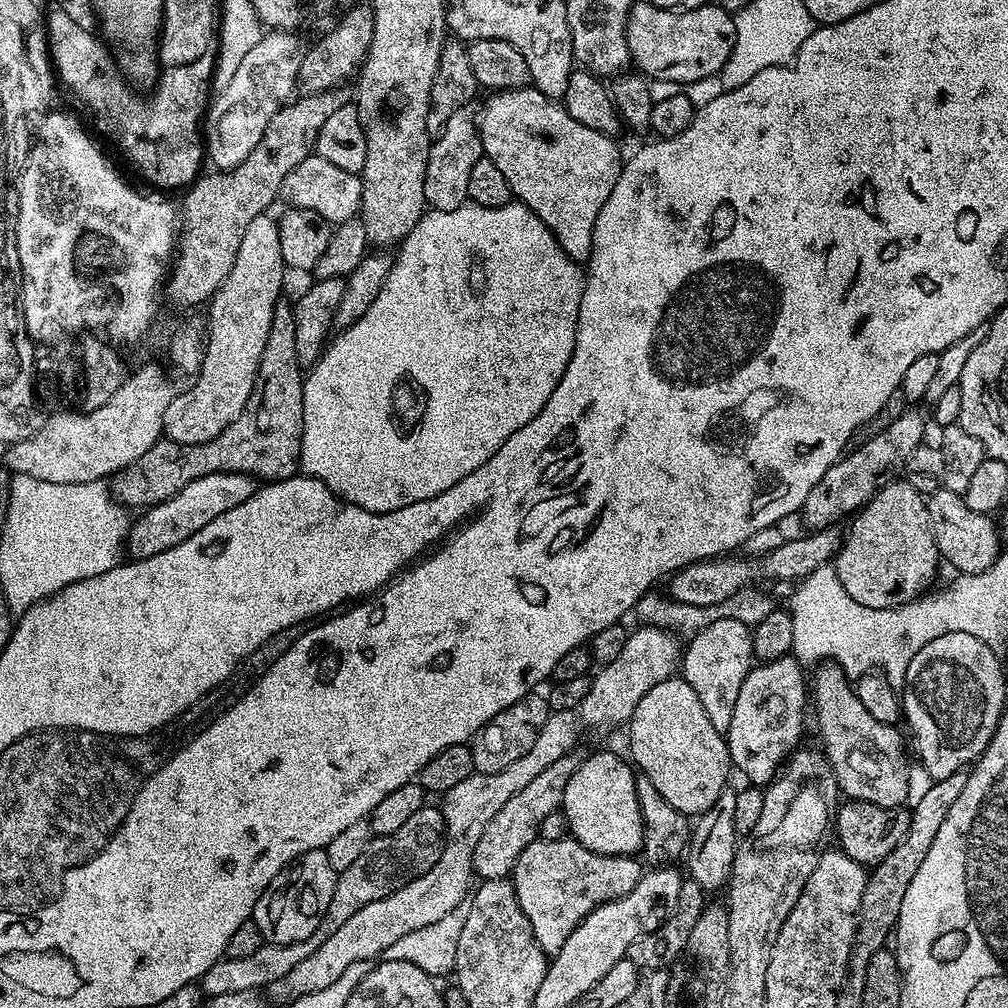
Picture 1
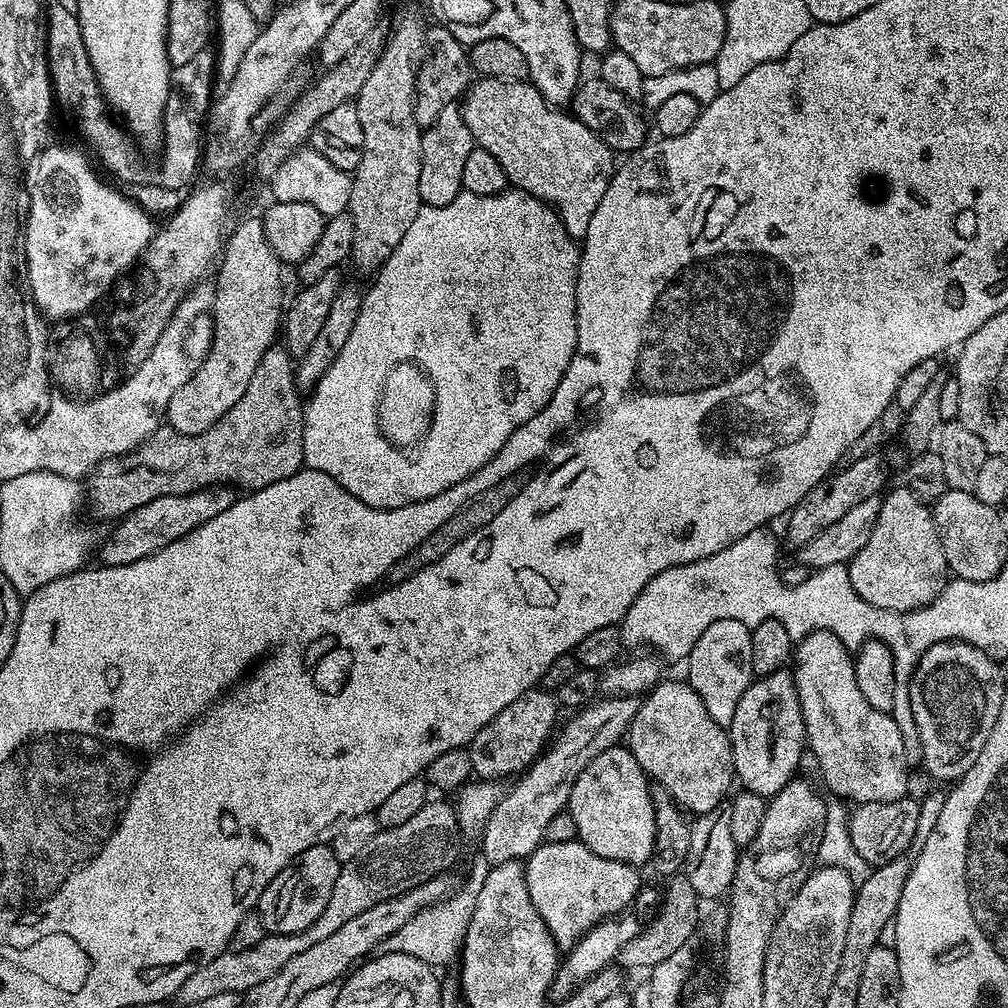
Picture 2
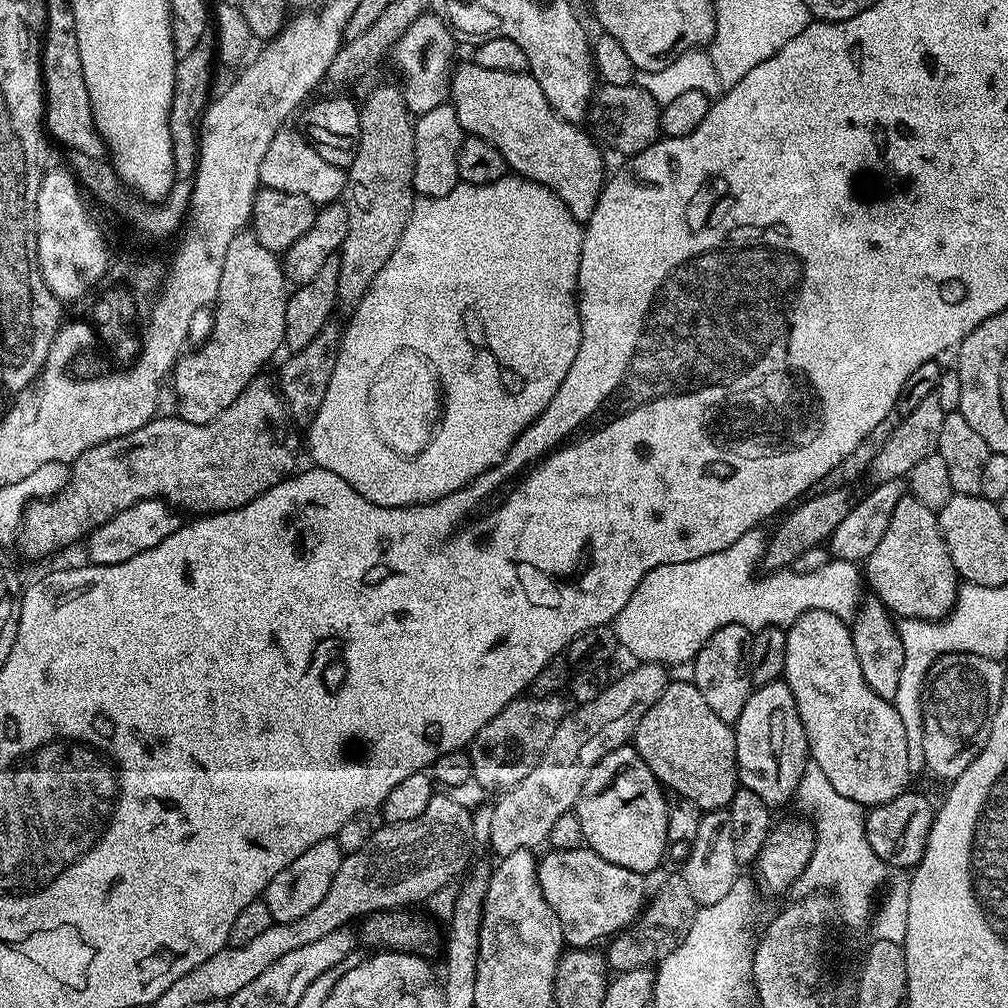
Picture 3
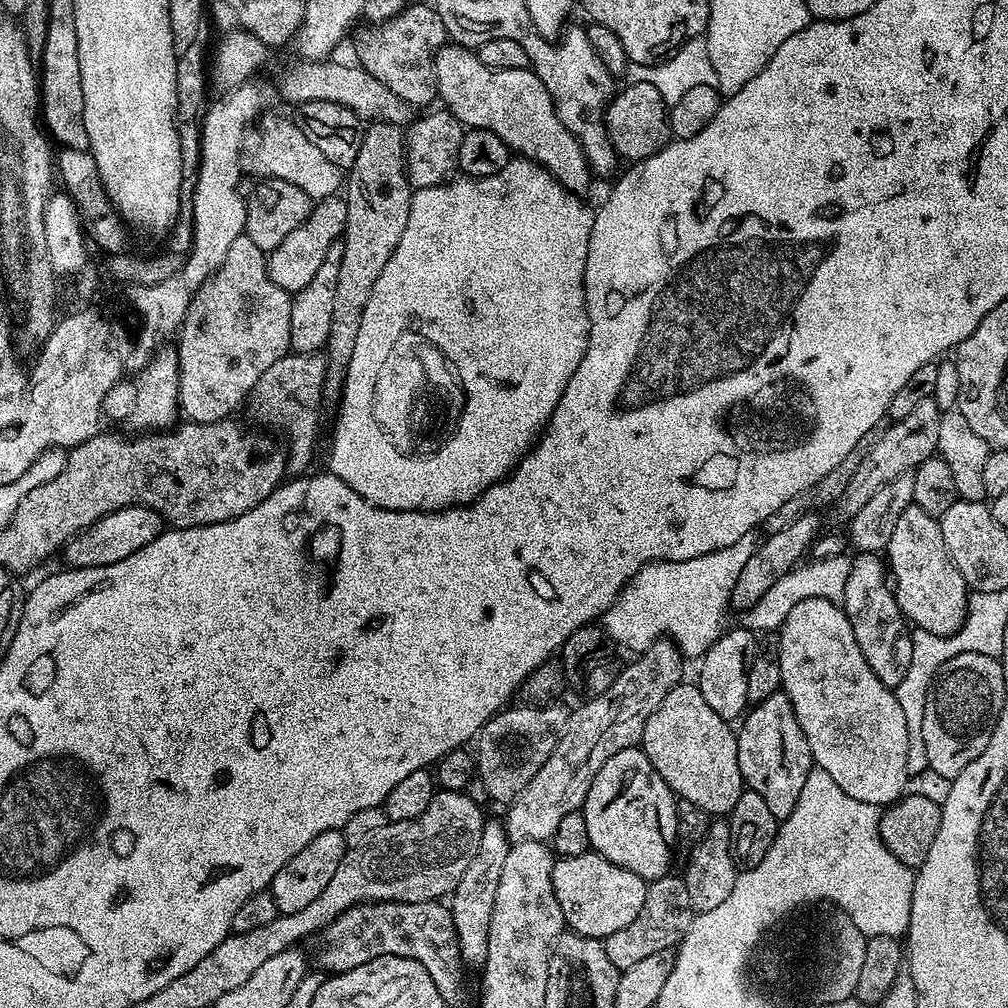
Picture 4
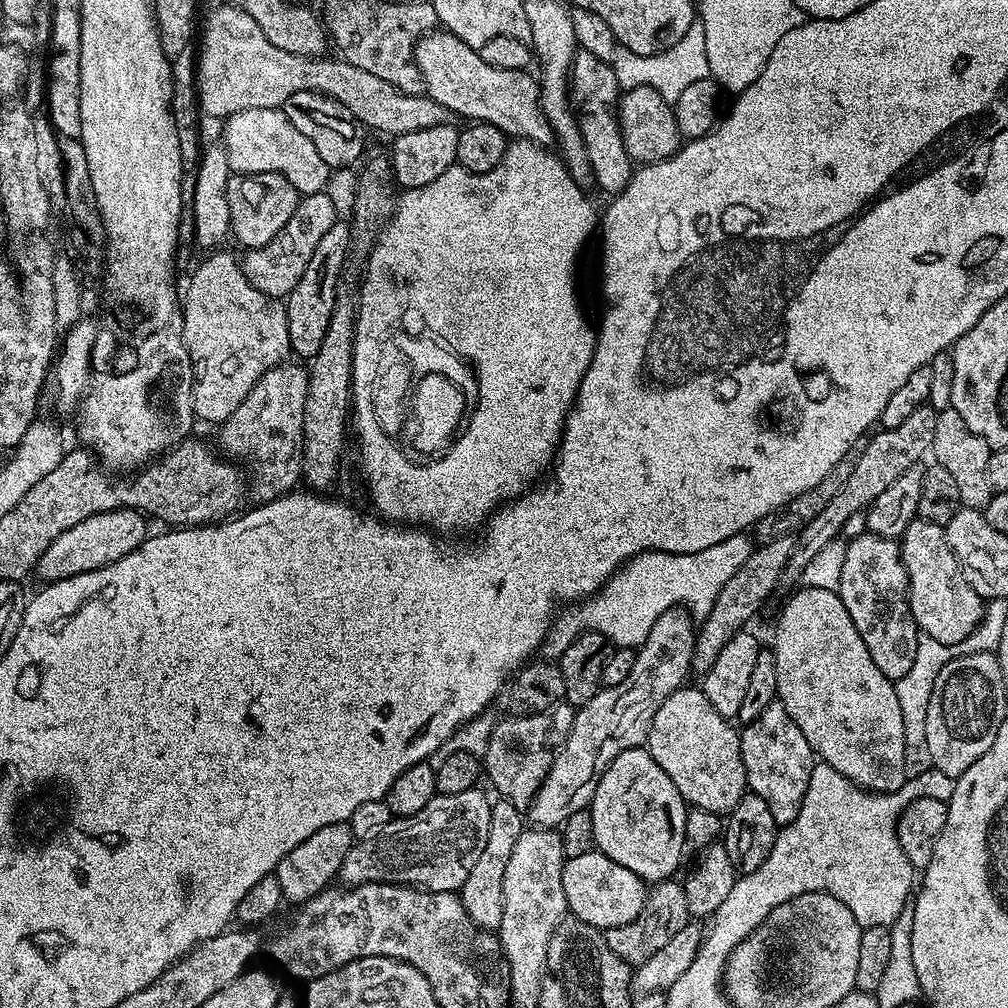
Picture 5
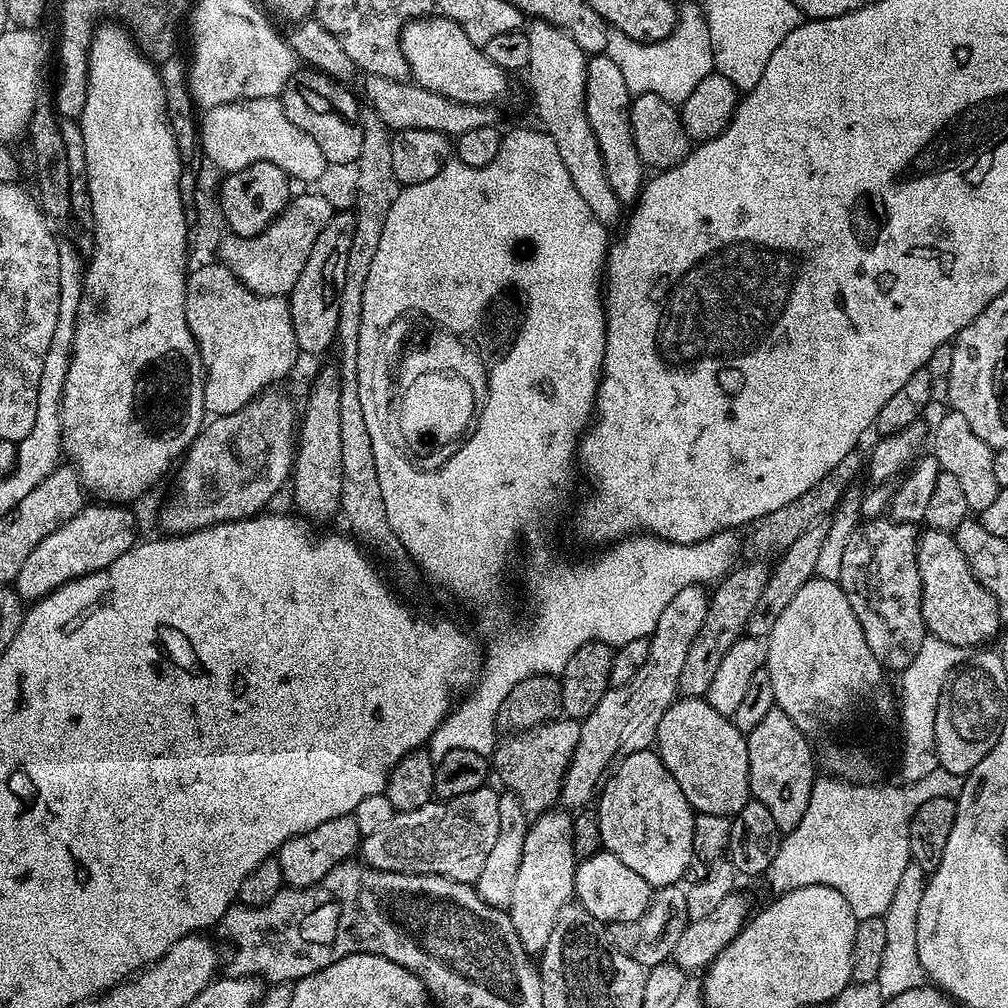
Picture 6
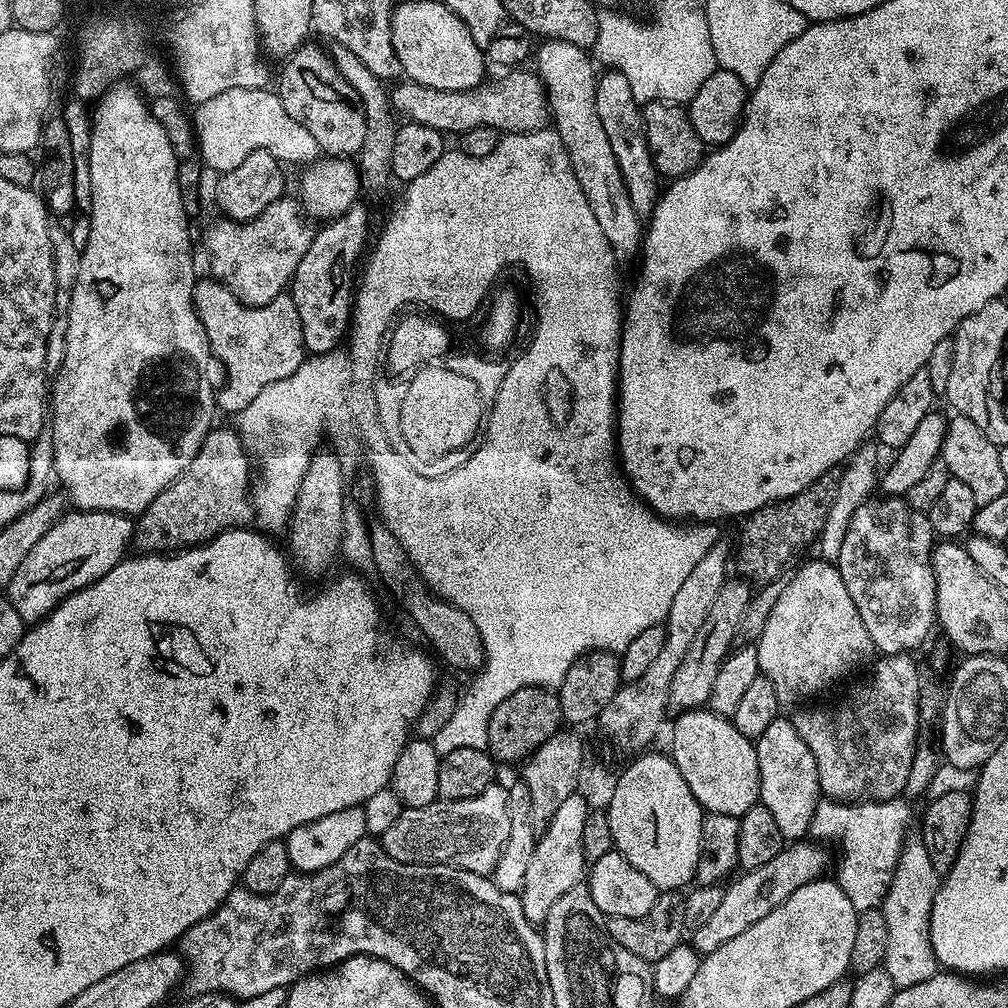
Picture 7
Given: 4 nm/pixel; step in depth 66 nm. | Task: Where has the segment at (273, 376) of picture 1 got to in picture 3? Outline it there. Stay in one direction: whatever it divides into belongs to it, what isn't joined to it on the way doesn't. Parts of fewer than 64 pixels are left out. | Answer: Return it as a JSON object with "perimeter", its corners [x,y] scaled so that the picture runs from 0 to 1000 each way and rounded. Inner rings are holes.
{"perimeter":[[[259,371],[208,419],[193,421],[185,419],[177,411],[159,411],[129,431],[85,446],[71,457],[67,479],[55,492],[37,494],[24,505],[20,526],[14,532],[15,539],[20,539],[21,550],[32,556],[52,552],[69,543],[74,536],[82,537],[94,524],[142,496],[162,496],[175,506],[184,504],[187,508],[194,508],[190,510],[209,510],[244,502],[264,486],[276,482],[276,478],[285,476],[295,467],[294,455],[298,448],[300,452],[300,433],[294,430],[295,418],[275,385],[271,374],[269,377],[266,371]]]}

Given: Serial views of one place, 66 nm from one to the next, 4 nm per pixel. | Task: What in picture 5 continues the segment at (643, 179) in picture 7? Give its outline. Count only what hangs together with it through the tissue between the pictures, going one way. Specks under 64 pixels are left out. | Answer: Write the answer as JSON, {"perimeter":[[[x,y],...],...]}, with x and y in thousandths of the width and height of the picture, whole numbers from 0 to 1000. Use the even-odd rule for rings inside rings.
{"perimeter":[[[572,51],[567,63],[565,76],[565,94],[568,108],[575,120],[577,141],[581,141],[581,155],[585,157],[586,178],[602,192],[621,188],[627,180],[629,164],[621,153],[617,141],[613,104],[617,94],[608,64],[602,60],[589,58],[589,54]]]}

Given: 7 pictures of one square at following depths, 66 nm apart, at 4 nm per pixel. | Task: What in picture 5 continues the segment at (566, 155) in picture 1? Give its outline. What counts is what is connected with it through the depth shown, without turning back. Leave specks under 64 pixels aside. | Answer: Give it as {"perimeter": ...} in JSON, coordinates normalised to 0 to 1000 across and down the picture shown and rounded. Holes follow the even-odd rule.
{"perimeter":[[[430,30],[413,43],[413,63],[419,69],[421,91],[431,97],[431,101],[438,101],[447,109],[449,116],[461,115],[464,121],[475,121],[494,125],[500,134],[513,139],[525,139],[541,145],[549,142],[548,126],[536,104],[536,84],[531,74],[524,69],[494,69],[482,62],[478,62],[473,49],[462,46],[458,38],[454,38],[446,30]]]}

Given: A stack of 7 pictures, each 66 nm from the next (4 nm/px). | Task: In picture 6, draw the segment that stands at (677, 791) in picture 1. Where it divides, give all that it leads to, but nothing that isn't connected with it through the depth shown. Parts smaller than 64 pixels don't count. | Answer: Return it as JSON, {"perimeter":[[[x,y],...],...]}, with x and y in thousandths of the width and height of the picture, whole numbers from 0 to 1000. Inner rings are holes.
{"perimeter":[[[672,692],[657,708],[649,735],[656,756],[691,807],[730,811],[744,793],[742,732],[698,692]]]}

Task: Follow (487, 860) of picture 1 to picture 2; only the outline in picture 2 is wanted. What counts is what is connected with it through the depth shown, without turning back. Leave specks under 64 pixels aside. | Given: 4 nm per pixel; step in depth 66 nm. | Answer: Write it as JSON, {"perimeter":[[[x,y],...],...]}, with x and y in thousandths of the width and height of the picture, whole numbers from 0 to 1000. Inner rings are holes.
{"perimeter":[[[631,690],[595,692],[574,703],[568,709],[571,711],[560,723],[555,723],[554,729],[536,753],[509,777],[513,777],[509,782],[505,781],[501,785],[498,796],[494,796],[478,822],[478,847],[485,858],[491,859],[507,853],[519,854],[530,842],[541,836],[542,819],[550,808],[563,803],[571,770],[577,768],[577,764],[581,764],[583,757],[593,752],[593,748],[612,741],[620,733],[635,699],[636,695]]]}

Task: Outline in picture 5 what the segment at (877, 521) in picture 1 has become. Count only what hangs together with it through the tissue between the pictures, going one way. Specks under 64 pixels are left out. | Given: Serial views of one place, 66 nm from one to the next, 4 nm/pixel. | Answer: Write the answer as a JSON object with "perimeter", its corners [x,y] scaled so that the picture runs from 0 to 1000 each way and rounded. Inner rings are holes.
{"perimeter":[[[907,515],[903,522],[899,522],[891,539],[901,570],[901,600],[910,624],[916,630],[927,633],[927,637],[954,637],[975,615],[978,599],[966,581],[954,573],[954,565],[948,561],[936,523],[922,520],[920,516]]]}

